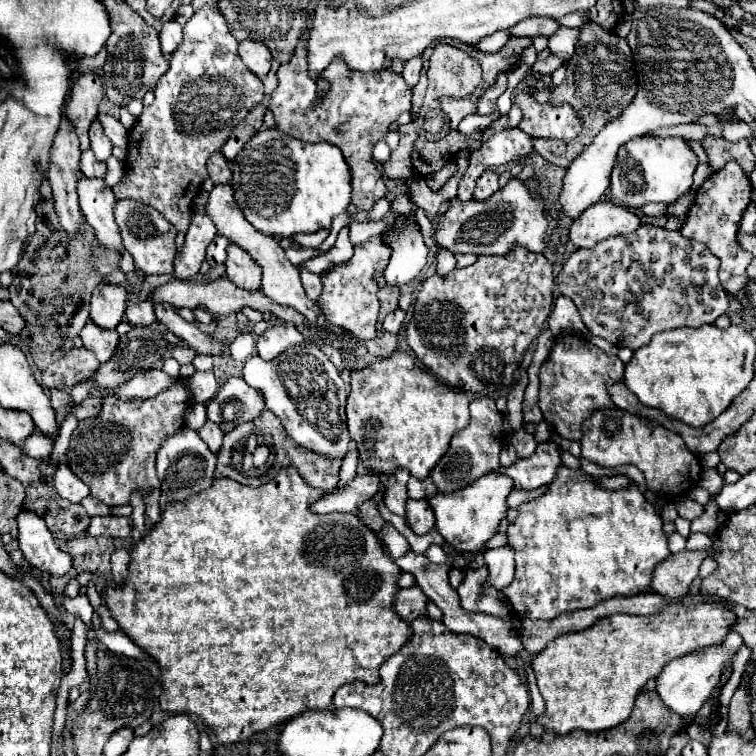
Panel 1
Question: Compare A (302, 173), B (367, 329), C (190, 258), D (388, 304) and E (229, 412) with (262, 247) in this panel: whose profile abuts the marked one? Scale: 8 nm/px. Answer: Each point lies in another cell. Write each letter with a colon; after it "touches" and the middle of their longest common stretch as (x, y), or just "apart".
A: touches (245, 216)
B: touches (319, 307)
C: touches (213, 222)
D: apart
E: apart

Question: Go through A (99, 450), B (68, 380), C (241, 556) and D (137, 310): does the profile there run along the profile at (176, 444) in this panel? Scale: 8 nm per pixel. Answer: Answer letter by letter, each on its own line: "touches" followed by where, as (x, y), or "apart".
A: touches (157, 452)
B: apart
C: touches (195, 494)
D: apart

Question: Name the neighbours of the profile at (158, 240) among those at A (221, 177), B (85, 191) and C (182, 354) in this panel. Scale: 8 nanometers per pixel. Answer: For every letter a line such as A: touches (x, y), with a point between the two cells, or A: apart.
A: apart
B: touches (118, 226)
C: apart

